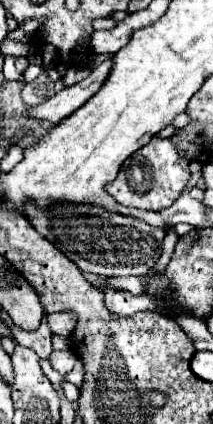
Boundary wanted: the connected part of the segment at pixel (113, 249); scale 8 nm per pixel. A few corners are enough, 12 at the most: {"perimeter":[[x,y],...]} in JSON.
{"perimeter":[[26,201],[32,227],[84,273],[146,275],[162,229],[100,205]]}

